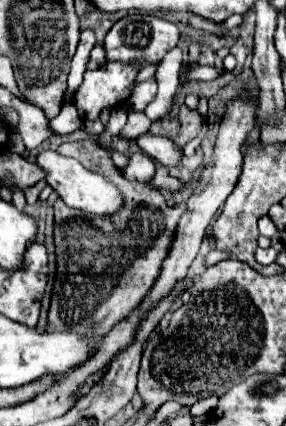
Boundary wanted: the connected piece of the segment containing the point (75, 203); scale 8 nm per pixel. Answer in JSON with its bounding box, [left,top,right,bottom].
[35,150,123,214]

